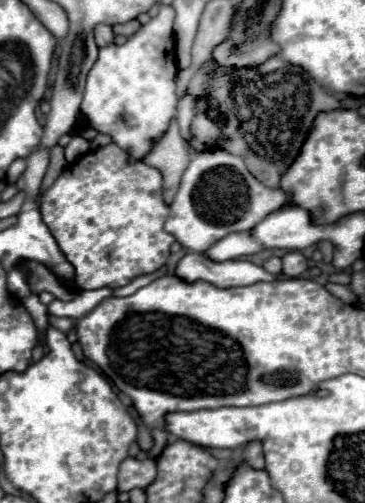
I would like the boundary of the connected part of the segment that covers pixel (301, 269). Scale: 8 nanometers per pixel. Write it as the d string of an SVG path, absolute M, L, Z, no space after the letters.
M291 251L283 255L283 273L287 277L299 277L307 271L307 259L299 251Z

